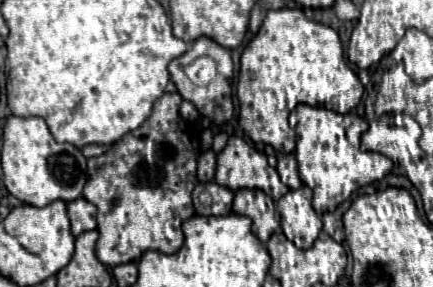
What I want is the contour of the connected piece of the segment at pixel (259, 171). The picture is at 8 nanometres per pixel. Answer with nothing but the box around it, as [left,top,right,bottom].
[215,137,289,201]

